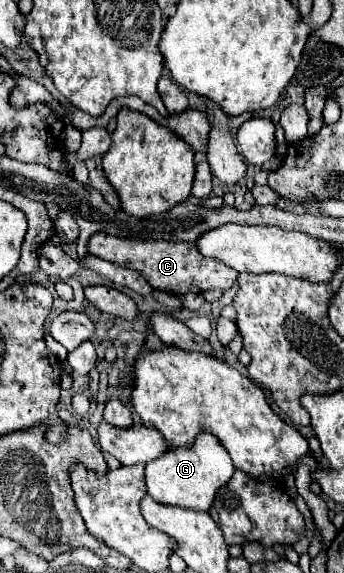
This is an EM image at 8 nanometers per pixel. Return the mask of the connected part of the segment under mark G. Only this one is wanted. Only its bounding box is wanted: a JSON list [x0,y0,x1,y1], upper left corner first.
[146,431,234,511]

